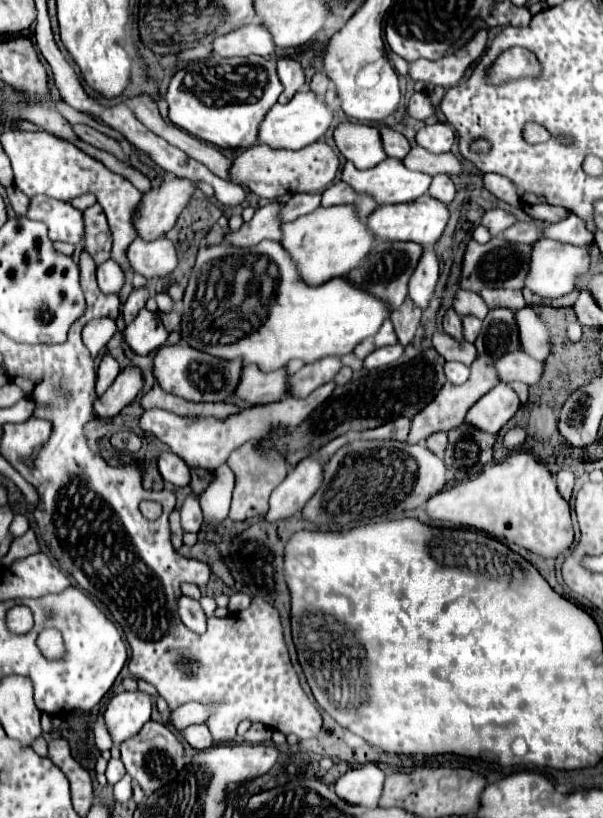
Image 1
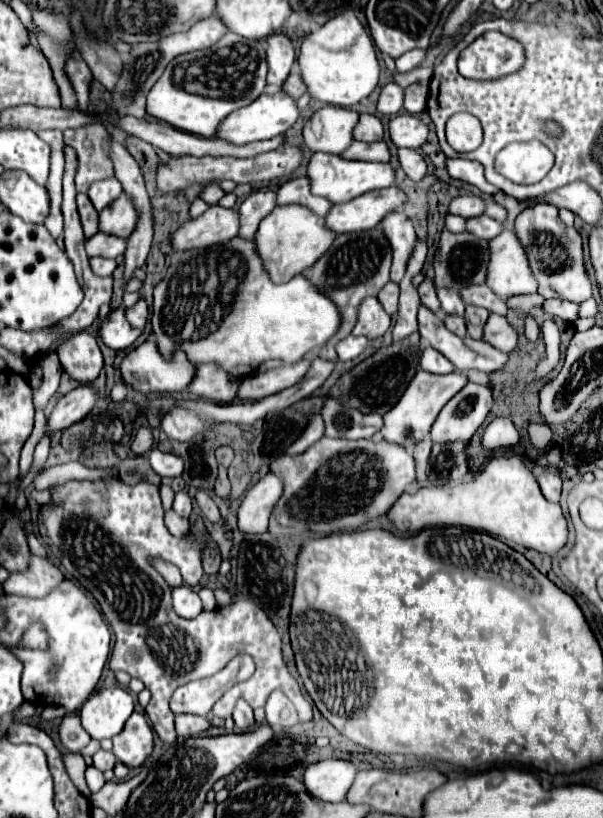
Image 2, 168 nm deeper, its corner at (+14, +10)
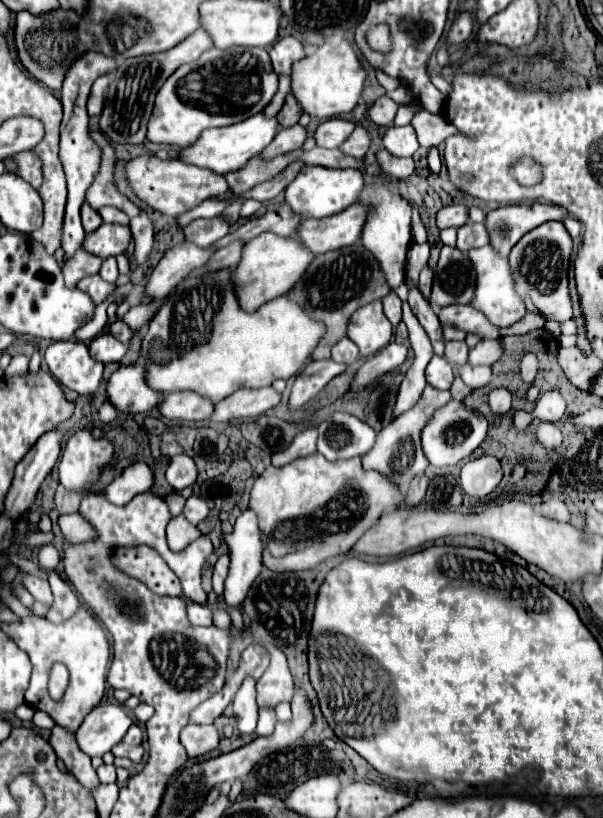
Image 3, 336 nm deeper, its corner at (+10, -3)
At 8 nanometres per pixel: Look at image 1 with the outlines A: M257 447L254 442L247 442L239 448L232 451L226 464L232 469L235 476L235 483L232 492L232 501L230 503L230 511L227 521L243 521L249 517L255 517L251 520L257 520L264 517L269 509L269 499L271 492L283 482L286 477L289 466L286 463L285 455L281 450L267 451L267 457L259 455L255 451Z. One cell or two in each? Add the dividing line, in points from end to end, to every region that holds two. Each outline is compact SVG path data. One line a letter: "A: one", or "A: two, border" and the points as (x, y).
A: one

